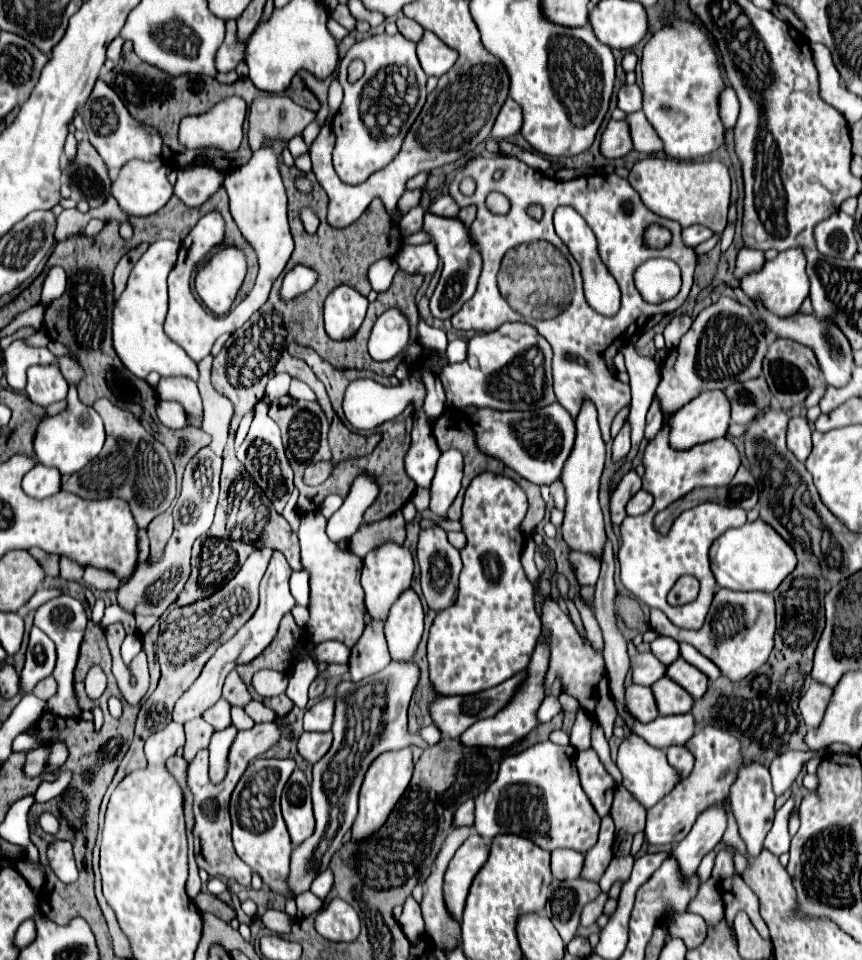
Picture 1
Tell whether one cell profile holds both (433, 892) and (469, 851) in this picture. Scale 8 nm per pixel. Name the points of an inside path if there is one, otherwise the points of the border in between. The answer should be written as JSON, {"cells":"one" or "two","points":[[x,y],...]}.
{"cells":"two","points":[[458,921],[450,916],[446,908],[443,897],[443,879],[448,864],[454,857],[456,850],[468,839],[468,836],[473,831]]}

